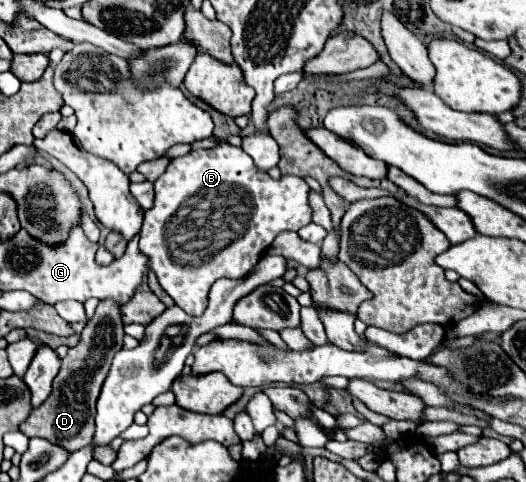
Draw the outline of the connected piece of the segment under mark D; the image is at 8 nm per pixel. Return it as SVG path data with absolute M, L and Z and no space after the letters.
M114 299L100 301L92 321L84 327L80 335L80 343L68 349L68 355L62 359L62 367L54 379L50 397L30 413L30 417L20 425L20 431L26 437L42 437L52 445L66 449L68 453L92 445L96 399L108 375L112 357L122 347L122 339L124 339L124 323L120 315L120 303Z

